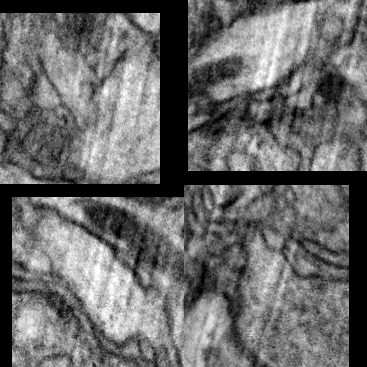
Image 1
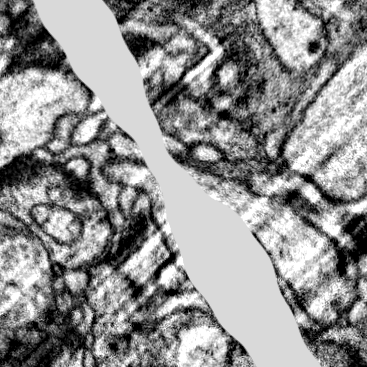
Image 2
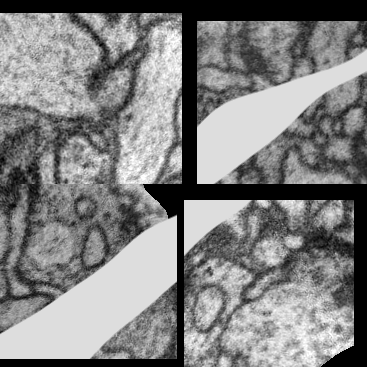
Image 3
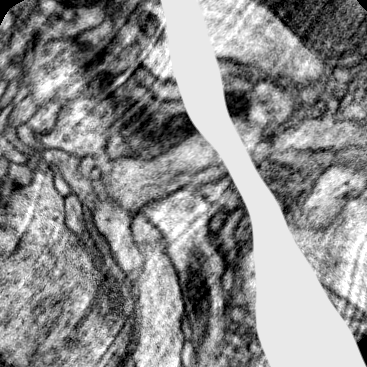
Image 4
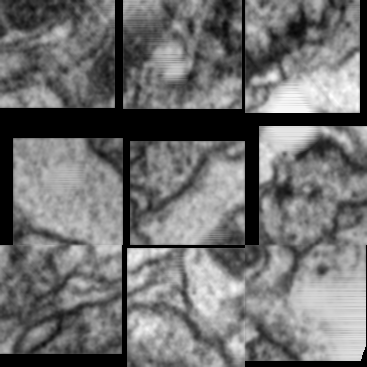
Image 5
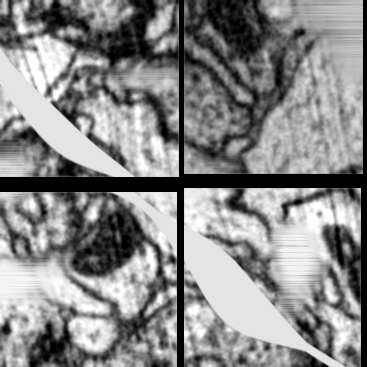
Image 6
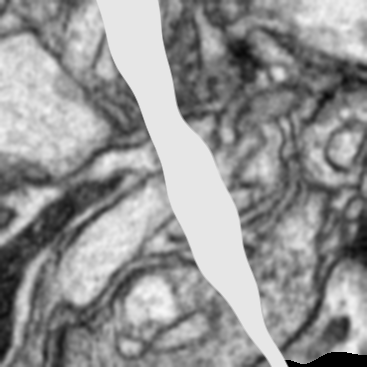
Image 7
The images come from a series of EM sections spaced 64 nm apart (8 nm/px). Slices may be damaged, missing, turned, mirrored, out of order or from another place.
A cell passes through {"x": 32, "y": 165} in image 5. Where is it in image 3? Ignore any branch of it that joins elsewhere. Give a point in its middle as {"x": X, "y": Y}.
{"x": 11, "y": 47}

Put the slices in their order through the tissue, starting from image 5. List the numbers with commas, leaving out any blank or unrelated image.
5, 6, 3, 2, 7, 1, 4

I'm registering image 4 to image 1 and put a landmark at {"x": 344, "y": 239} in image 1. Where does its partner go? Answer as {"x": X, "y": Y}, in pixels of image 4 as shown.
{"x": 112, "y": 231}

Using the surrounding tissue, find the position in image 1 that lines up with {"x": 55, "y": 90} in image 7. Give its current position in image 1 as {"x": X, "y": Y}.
{"x": 102, "y": 117}

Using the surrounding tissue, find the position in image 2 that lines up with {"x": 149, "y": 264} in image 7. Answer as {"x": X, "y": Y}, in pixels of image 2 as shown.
{"x": 202, "y": 315}

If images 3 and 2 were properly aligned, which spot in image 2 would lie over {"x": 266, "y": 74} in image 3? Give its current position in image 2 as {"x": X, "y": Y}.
{"x": 158, "y": 95}

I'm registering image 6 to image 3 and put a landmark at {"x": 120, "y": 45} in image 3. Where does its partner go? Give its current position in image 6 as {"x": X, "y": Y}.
{"x": 292, "y": 213}

